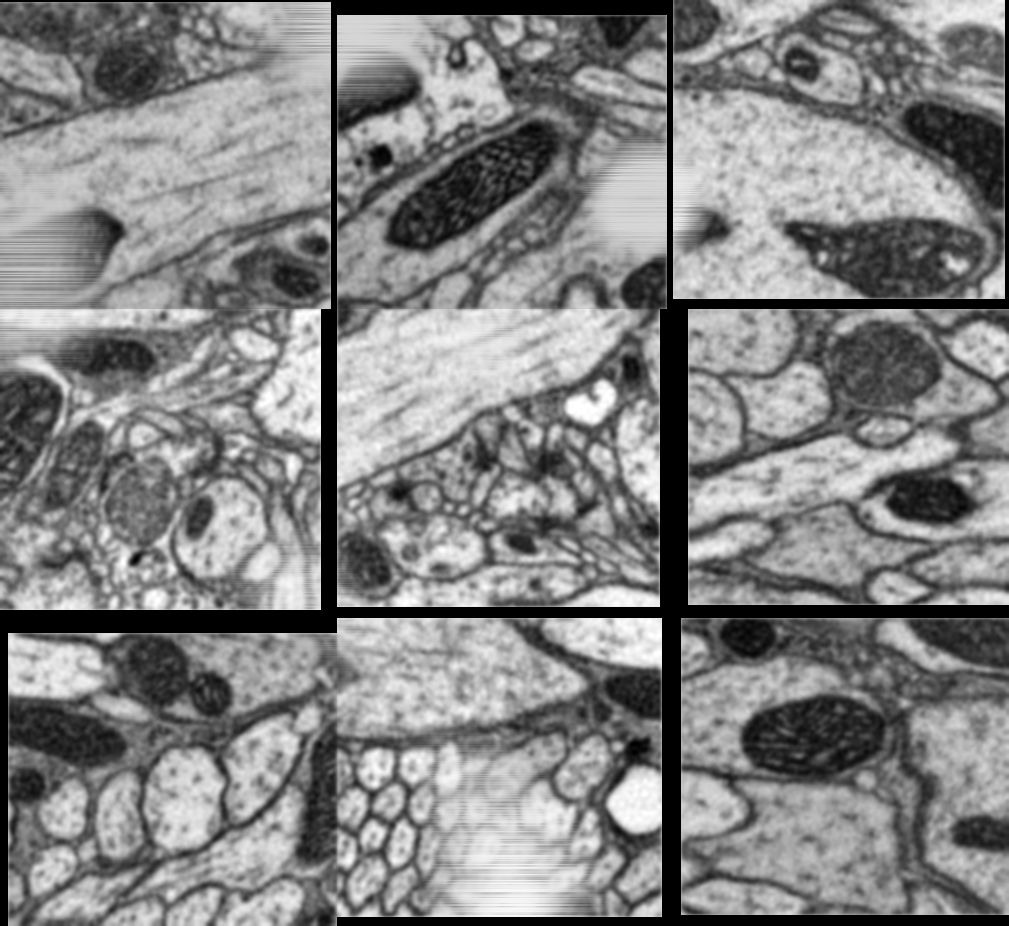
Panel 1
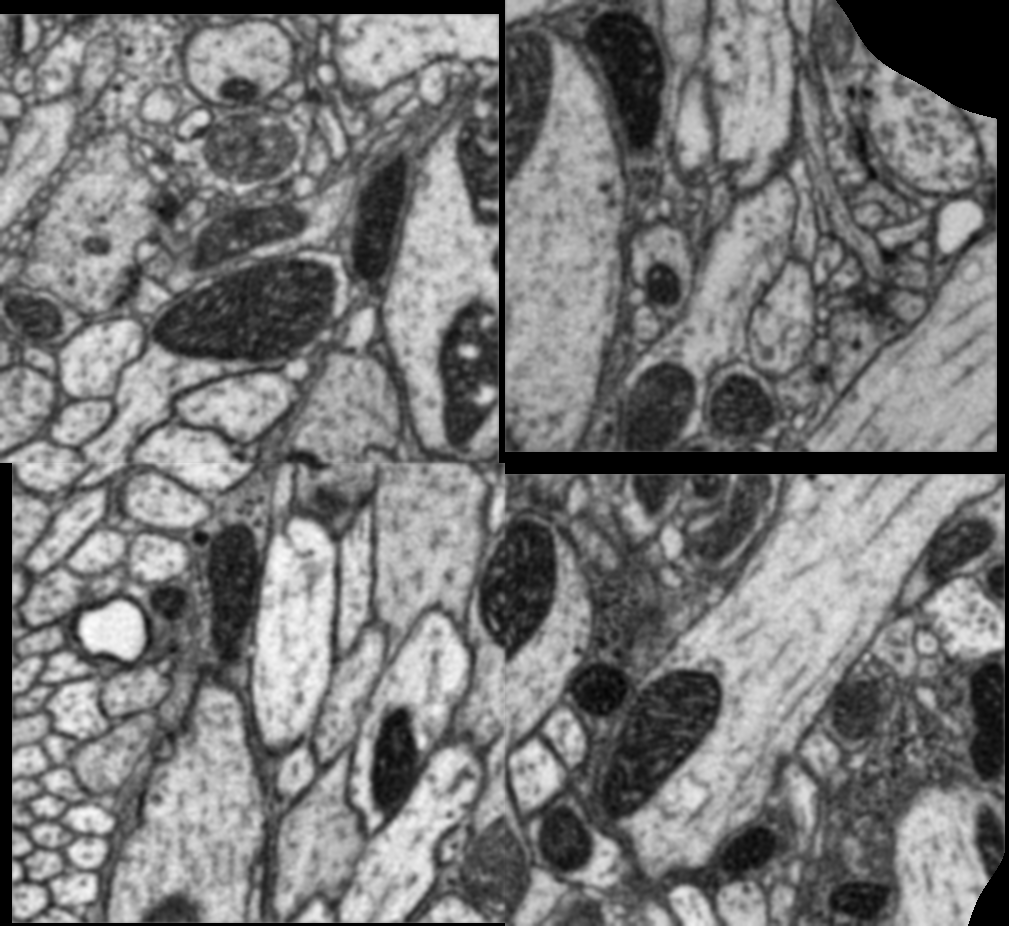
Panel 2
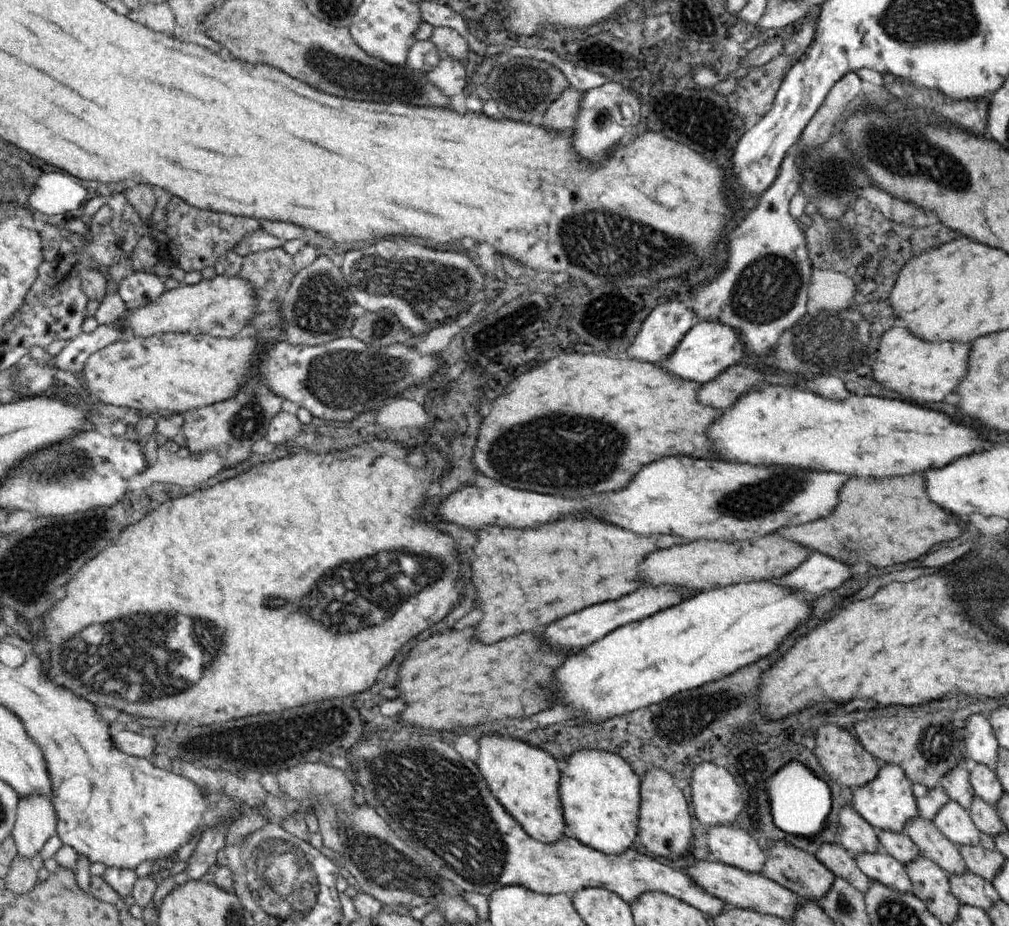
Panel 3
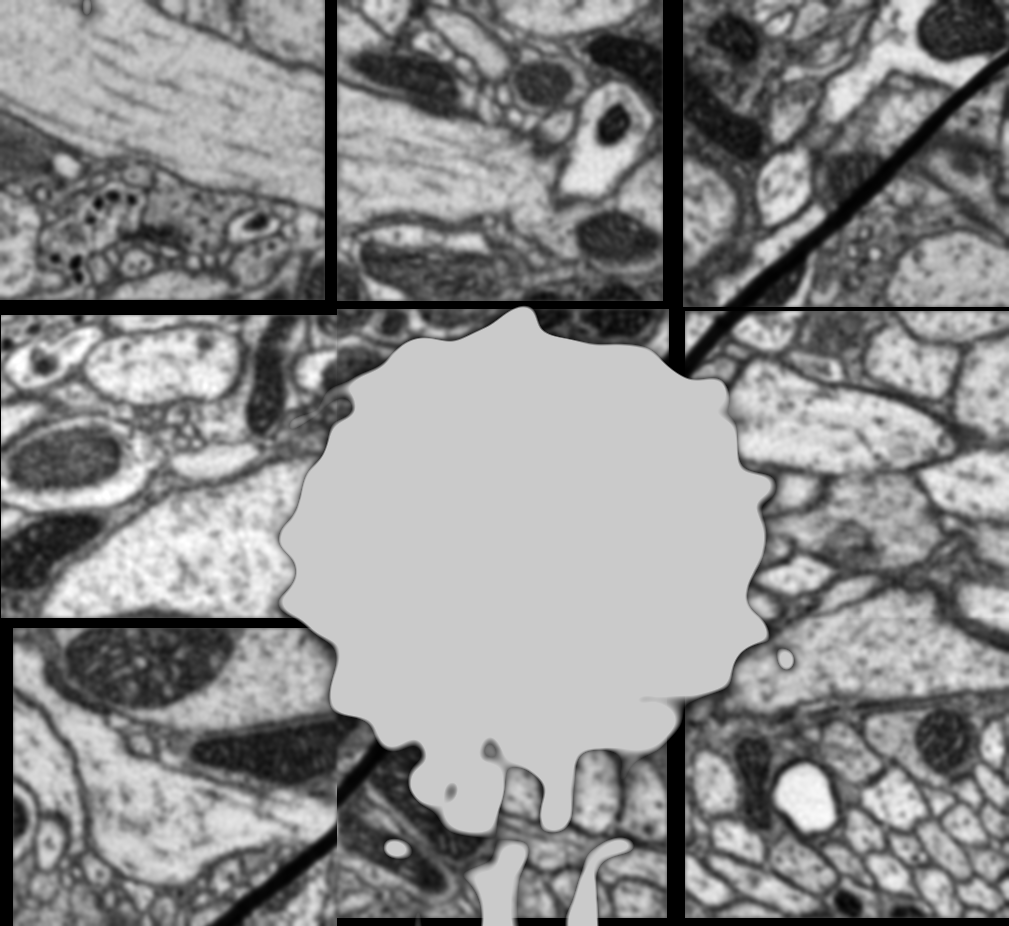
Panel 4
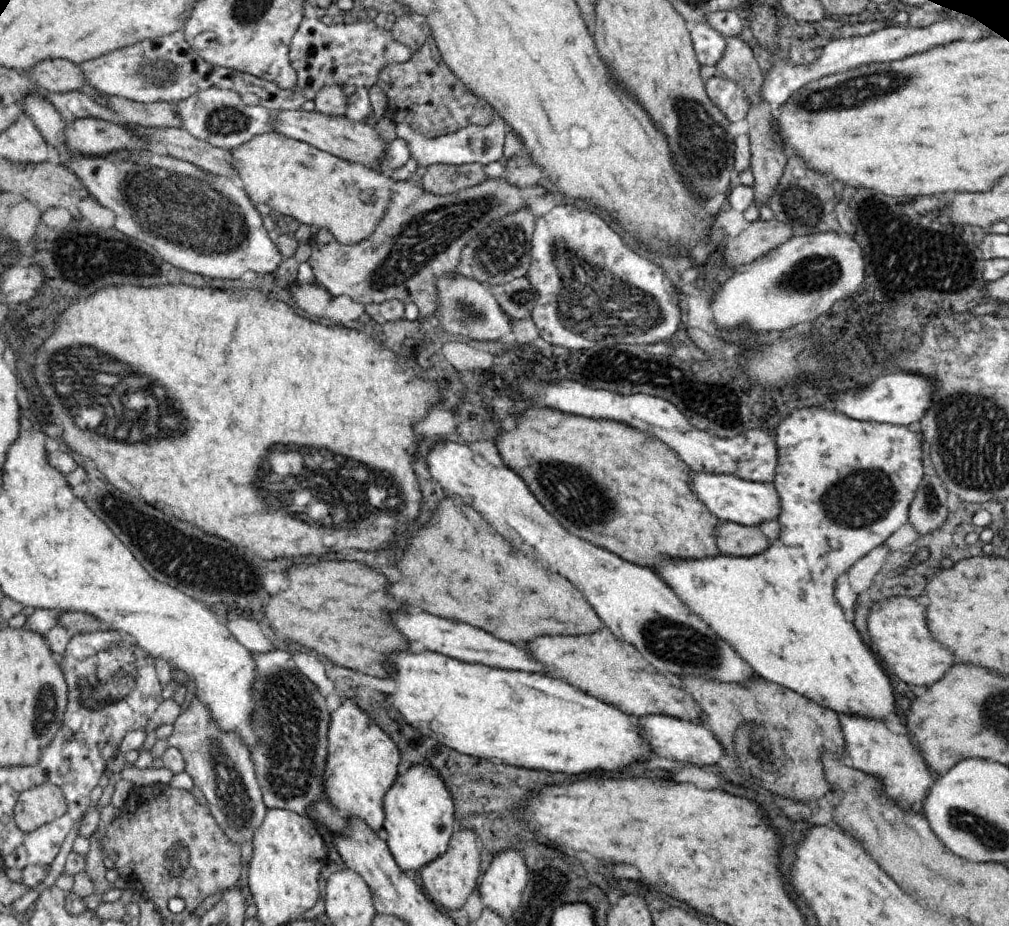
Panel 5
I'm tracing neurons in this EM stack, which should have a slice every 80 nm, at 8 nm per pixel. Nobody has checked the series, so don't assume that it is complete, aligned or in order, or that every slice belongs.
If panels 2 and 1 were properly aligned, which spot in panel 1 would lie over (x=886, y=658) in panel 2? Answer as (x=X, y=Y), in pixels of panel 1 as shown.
(x=184, y=64)

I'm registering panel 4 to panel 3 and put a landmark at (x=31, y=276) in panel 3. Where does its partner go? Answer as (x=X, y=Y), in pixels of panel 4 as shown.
(x=32, y=250)

